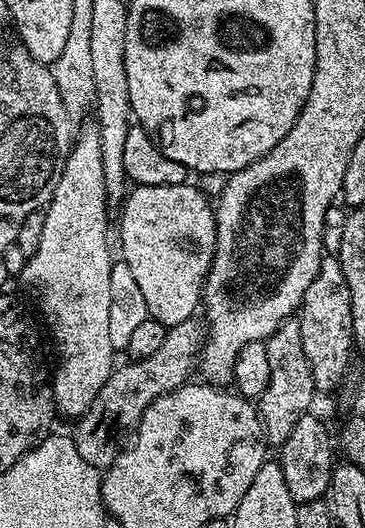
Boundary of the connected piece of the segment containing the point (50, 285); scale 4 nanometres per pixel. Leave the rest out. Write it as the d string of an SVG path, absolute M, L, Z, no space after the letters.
M90 124L76 131L73 146L65 161L59 184L53 198L44 207L45 223L43 240L39 240L39 252L24 263L19 275L37 293L37 306L49 325L49 334L57 345L57 370L52 371L53 405L58 415L66 414L76 420L86 414L99 396L99 388L107 384L115 369L115 351L111 344L107 319L111 309L111 268L114 259L109 258L109 210L103 180L103 148L99 148L99 128Z

